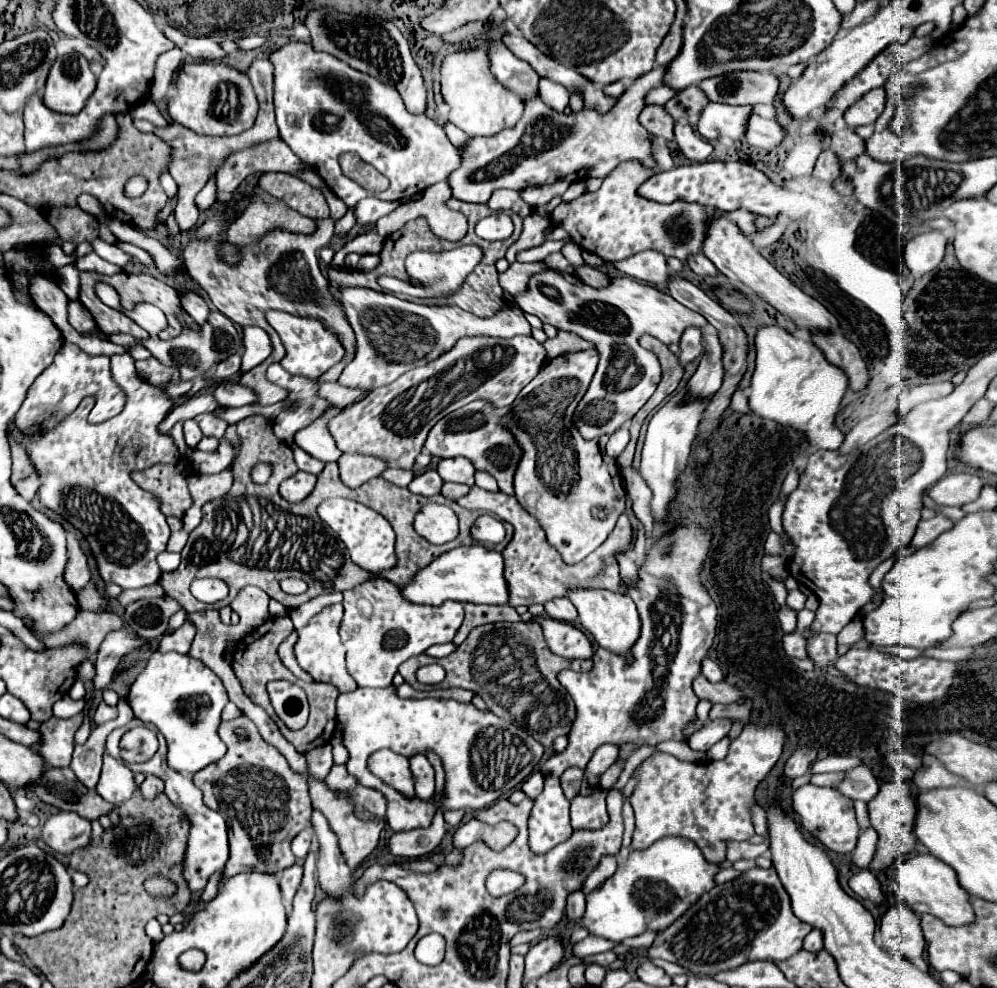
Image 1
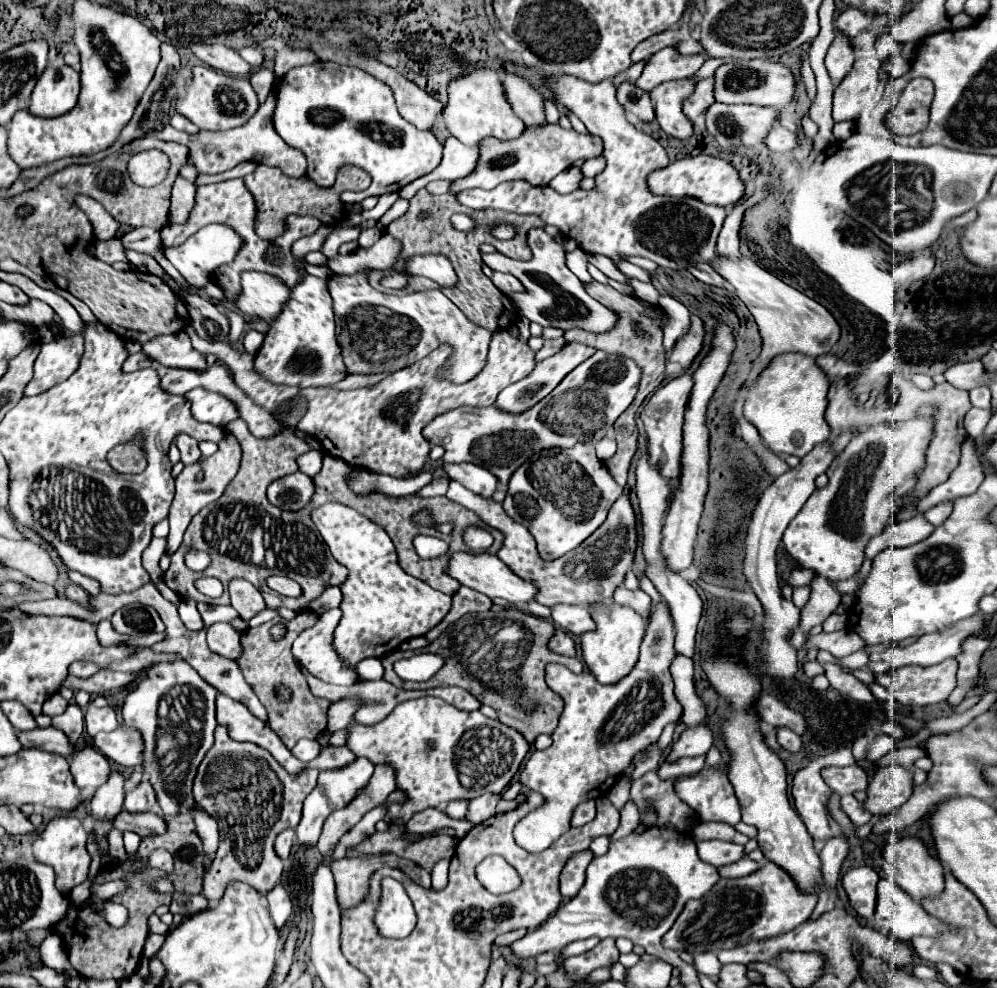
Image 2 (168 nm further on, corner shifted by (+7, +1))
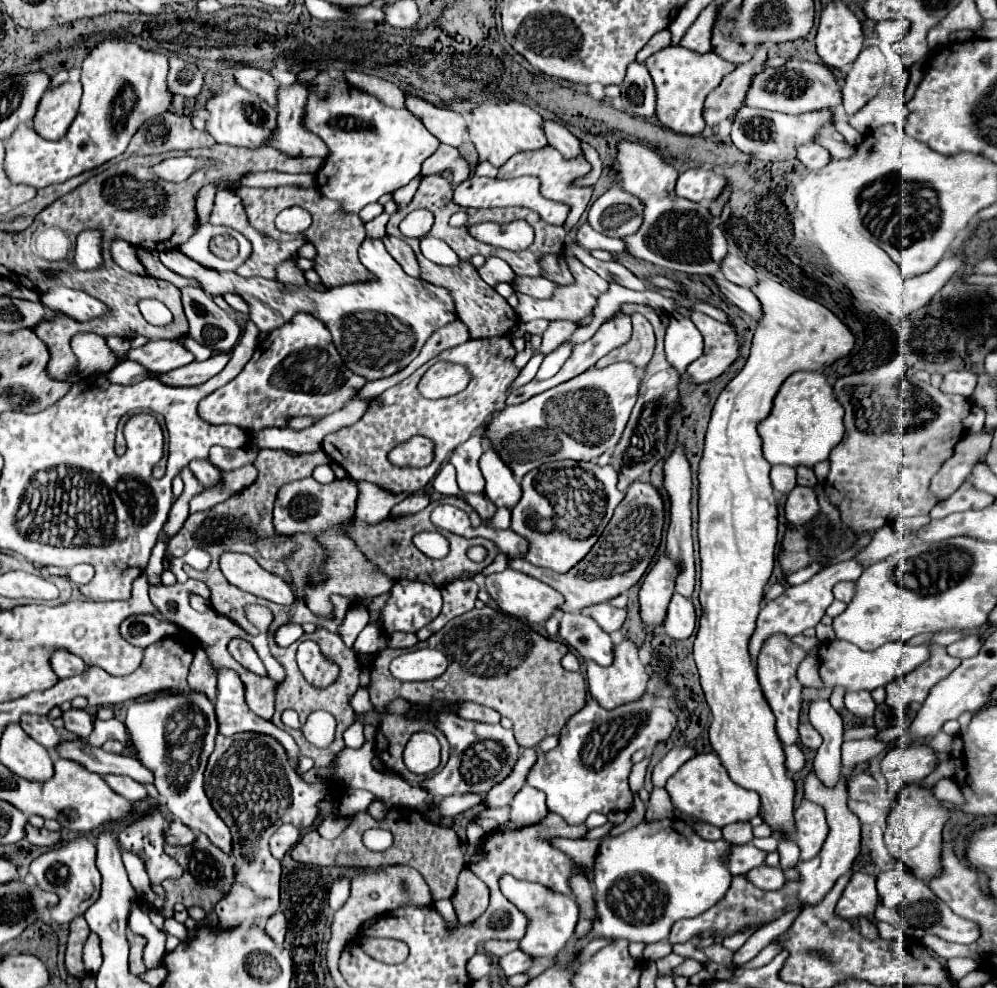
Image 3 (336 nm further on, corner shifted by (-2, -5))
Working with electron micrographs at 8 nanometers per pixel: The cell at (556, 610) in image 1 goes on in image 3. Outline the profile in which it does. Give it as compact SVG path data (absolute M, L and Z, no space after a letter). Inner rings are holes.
M568 612L560 620L560 638L572 646L578 656L594 660L600 666L610 666L612 662L612 640L610 636L588 616L580 612Z

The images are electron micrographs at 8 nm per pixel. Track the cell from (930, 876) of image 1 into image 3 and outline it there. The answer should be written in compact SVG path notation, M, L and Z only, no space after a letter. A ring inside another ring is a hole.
M916 784L906 786L888 816L884 844L890 856L904 862L908 870L922 882L930 882L942 874L942 826L946 824L948 816L950 812L938 804L934 794L918 788Z

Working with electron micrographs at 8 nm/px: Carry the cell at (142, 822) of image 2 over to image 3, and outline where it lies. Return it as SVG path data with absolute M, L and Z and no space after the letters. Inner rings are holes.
M172 820L170 828L164 832L164 840L168 844L180 844L182 846L182 844L194 842L194 838L196 838L196 834L192 830L188 830L188 826L184 826L182 822L176 822L176 820Z

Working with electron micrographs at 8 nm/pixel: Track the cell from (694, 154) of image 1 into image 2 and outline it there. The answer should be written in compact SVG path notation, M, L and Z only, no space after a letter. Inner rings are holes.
M685 78L685 80L661 82L649 92L651 102L655 106L655 120L669 136L685 140L693 134L691 122L681 110L683 100L687 100L687 96L693 94L693 90L695 90L695 80Z

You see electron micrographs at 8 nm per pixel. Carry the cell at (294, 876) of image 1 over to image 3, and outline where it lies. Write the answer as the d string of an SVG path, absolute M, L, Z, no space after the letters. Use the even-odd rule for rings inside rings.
M276 912L276 914L270 916L268 922L266 922L266 932L274 938L276 944L282 944L282 942L284 942L286 928L288 928L288 918L286 918L282 912Z

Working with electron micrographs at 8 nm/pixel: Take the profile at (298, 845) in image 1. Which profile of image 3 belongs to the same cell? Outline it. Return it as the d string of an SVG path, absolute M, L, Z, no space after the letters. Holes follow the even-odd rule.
M284 824L272 838L270 838L270 852L274 858L282 860L290 848L294 846L294 842L300 840L300 830L290 826L290 824Z

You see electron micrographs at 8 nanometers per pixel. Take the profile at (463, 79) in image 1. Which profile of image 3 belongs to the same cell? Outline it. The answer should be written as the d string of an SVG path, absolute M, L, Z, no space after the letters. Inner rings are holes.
M484 100L472 108L470 118L472 118L472 122L468 126L470 140L472 140L480 160L488 160L494 166L502 166L516 152L538 150L538 148L548 144L544 134L542 134L542 128L540 128L542 116L522 102L516 102L516 100Z

